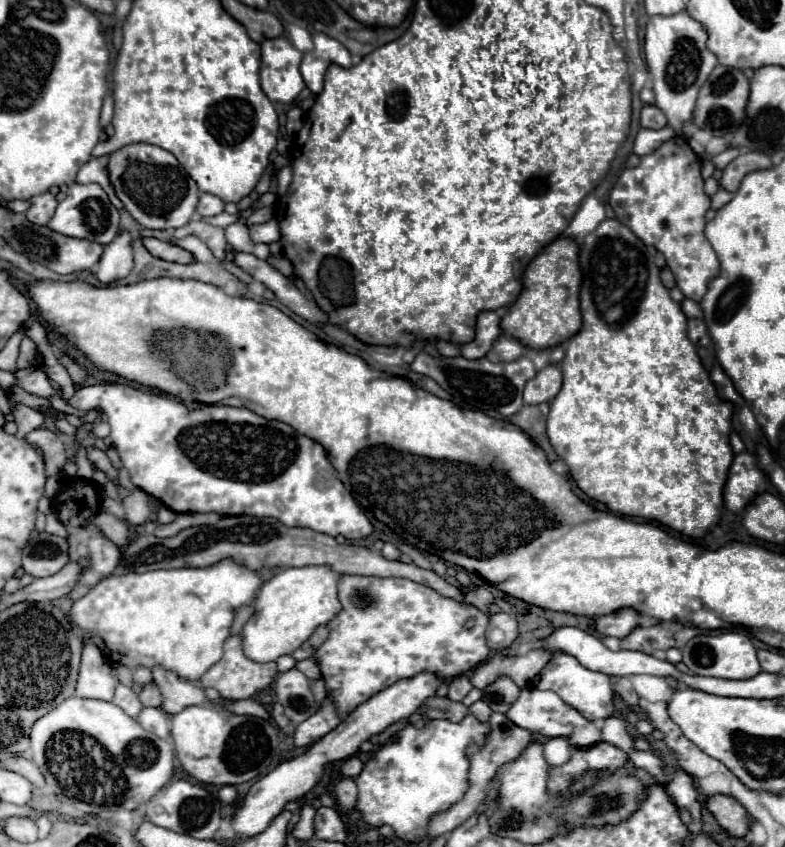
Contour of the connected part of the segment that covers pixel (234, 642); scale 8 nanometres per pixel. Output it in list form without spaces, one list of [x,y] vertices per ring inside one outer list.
[[[231,635],[225,641],[225,653],[223,653],[221,661],[217,661],[213,667],[209,667],[205,671],[205,675],[199,679],[199,683],[201,683],[201,687],[217,689],[227,699],[247,699],[247,697],[253,697],[257,693],[269,689],[271,683],[275,681],[275,677],[277,677],[277,663],[275,661],[271,661],[271,663],[249,661],[249,657],[245,657],[245,653],[243,653],[241,637]]]

